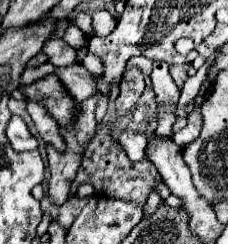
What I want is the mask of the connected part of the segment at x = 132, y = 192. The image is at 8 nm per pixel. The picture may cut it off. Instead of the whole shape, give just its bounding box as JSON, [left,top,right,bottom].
[69,123,162,203]

